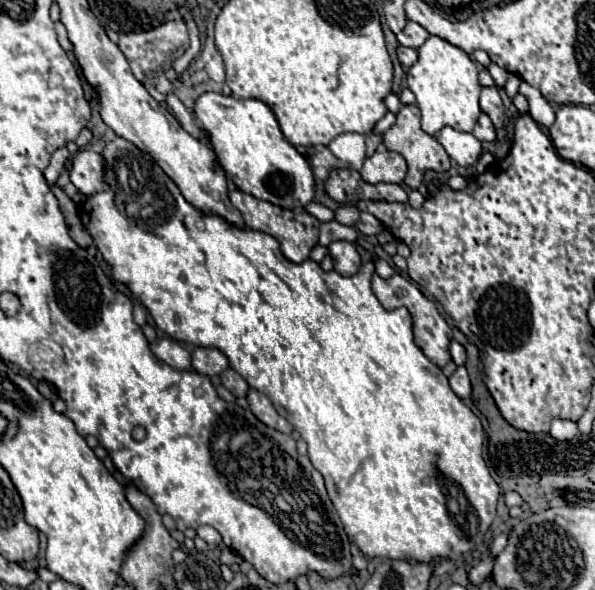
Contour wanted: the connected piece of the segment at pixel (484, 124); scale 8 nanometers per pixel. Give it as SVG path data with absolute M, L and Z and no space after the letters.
M482 114L474 126L474 132L472 132L480 142L496 142L496 130L494 130L494 124L490 122L490 118L486 114Z

